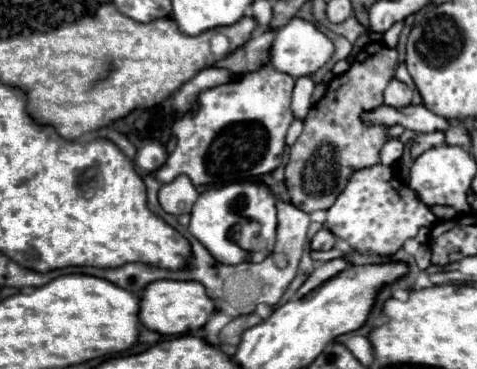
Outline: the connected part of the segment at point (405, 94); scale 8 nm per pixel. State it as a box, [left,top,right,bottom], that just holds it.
[385,79,413,107]

